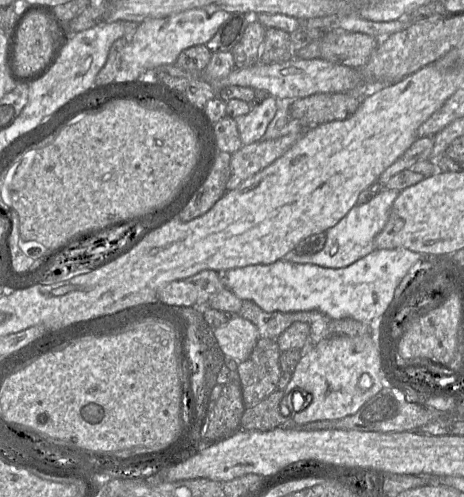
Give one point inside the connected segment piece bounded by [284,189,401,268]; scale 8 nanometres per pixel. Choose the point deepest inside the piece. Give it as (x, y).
(353, 237)

